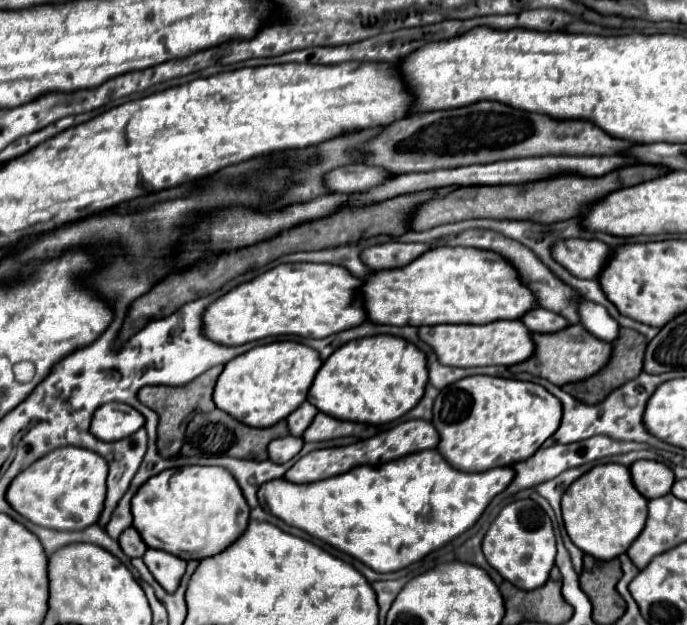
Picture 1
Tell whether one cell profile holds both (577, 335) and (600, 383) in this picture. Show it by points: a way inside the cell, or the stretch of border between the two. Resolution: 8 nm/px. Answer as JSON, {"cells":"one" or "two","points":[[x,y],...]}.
{"cells":"two","points":[[562,387],[567,384],[587,380],[587,378],[603,370],[610,362],[613,343]]}

